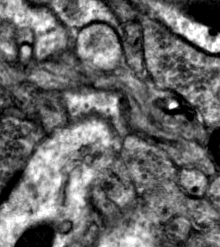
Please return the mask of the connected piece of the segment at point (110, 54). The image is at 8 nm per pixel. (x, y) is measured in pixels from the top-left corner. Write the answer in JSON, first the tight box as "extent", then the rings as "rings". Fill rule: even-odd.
{"extent":[73,22,123,73],"rings":[[[103,22],[78,29],[73,52],[82,65],[106,73],[112,73],[123,63],[121,40],[116,31]]]}

